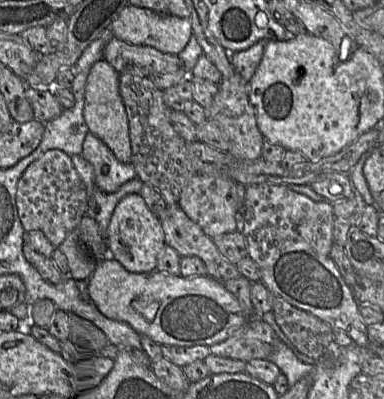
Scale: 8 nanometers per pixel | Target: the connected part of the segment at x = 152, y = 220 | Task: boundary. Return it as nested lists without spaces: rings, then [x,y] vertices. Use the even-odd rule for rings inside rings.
[[[137,193],[124,196],[116,205],[106,230],[109,255],[129,272],[152,272],[157,270],[157,260],[165,245],[160,219],[149,210],[143,197]]]

